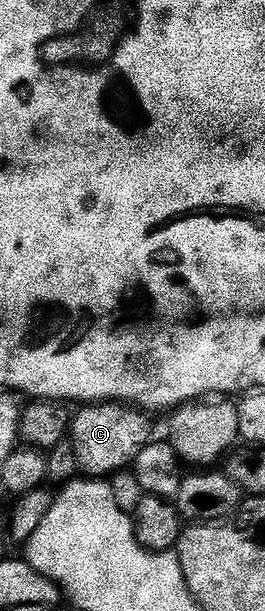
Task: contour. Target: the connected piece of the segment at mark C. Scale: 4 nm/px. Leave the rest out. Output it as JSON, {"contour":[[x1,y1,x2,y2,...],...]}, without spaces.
{"contour":[[104,402,83,406,74,413,69,429,69,439,77,454,79,472,87,478,110,478,116,472,130,469,137,454,152,443,151,424,146,415,134,406,118,402]]}

